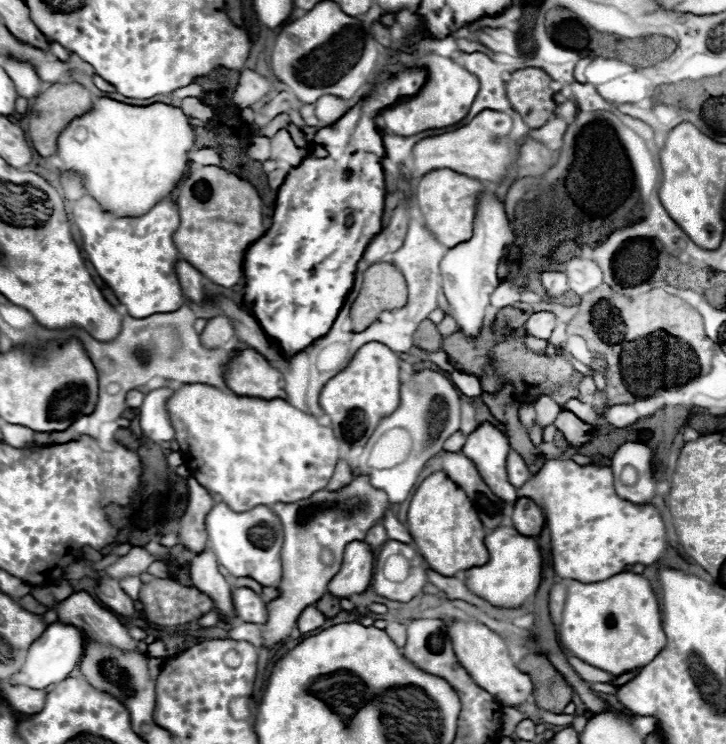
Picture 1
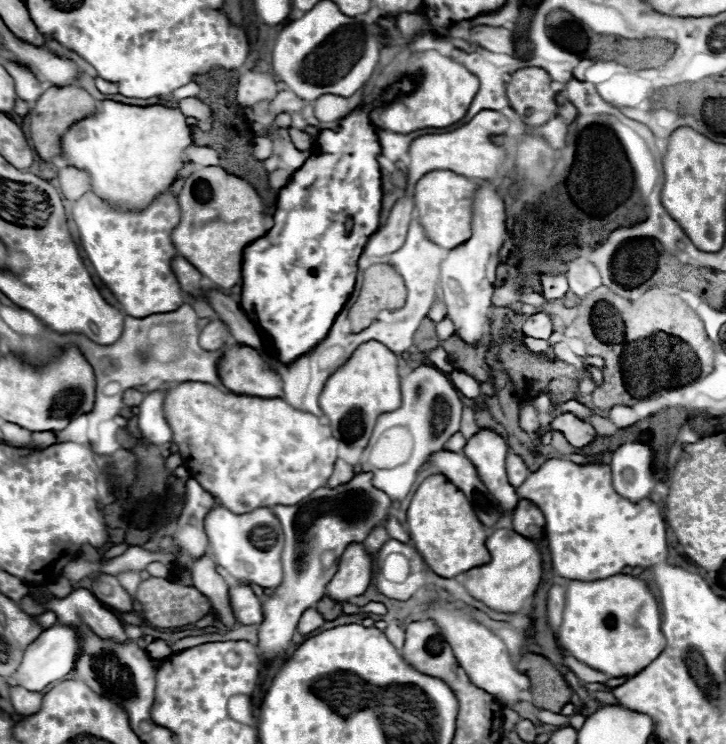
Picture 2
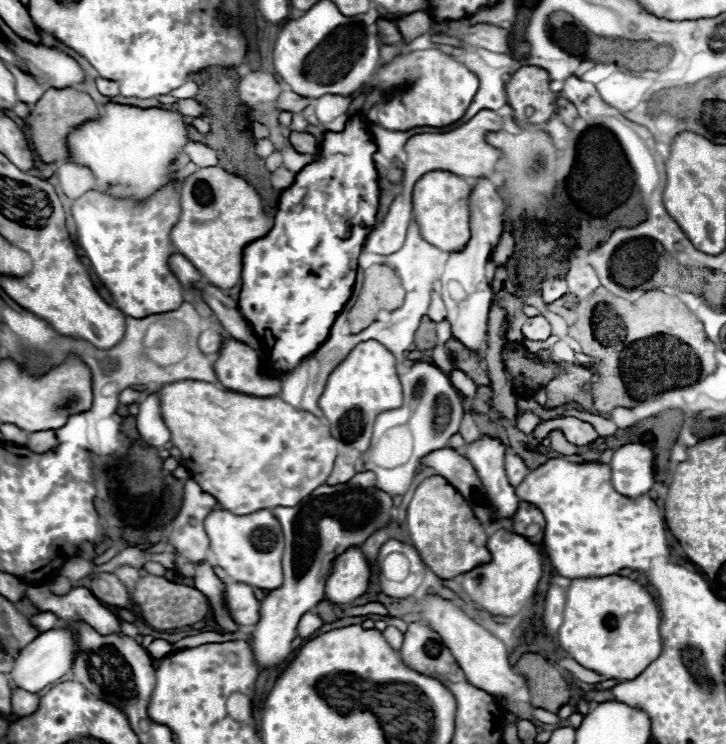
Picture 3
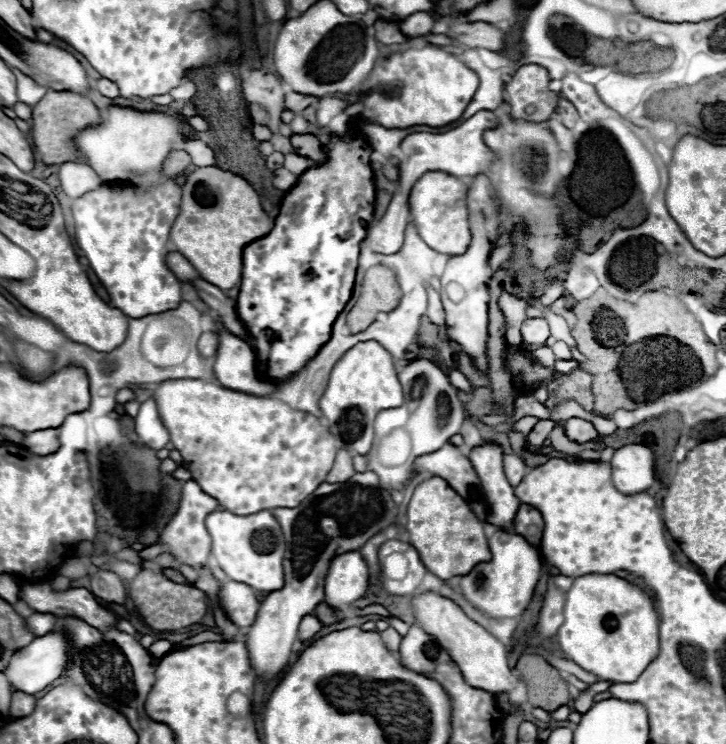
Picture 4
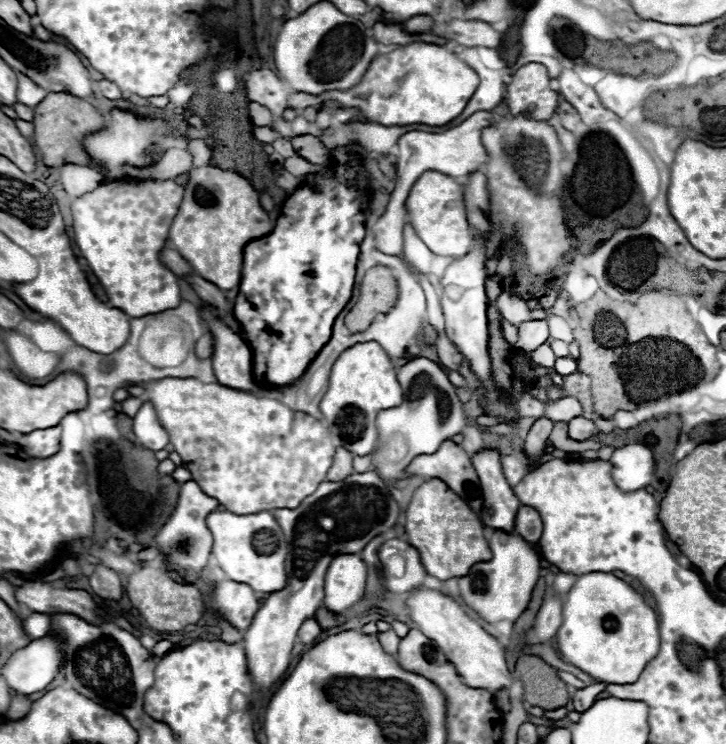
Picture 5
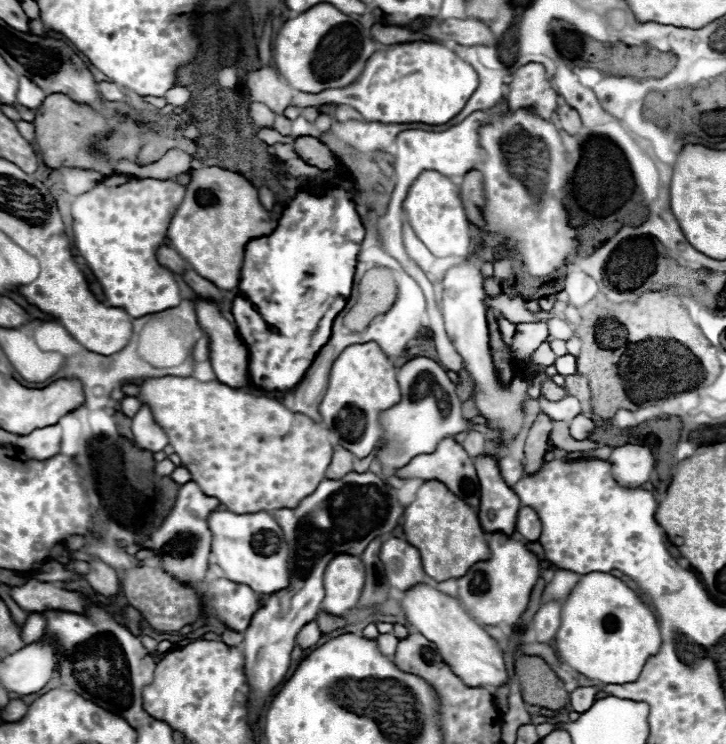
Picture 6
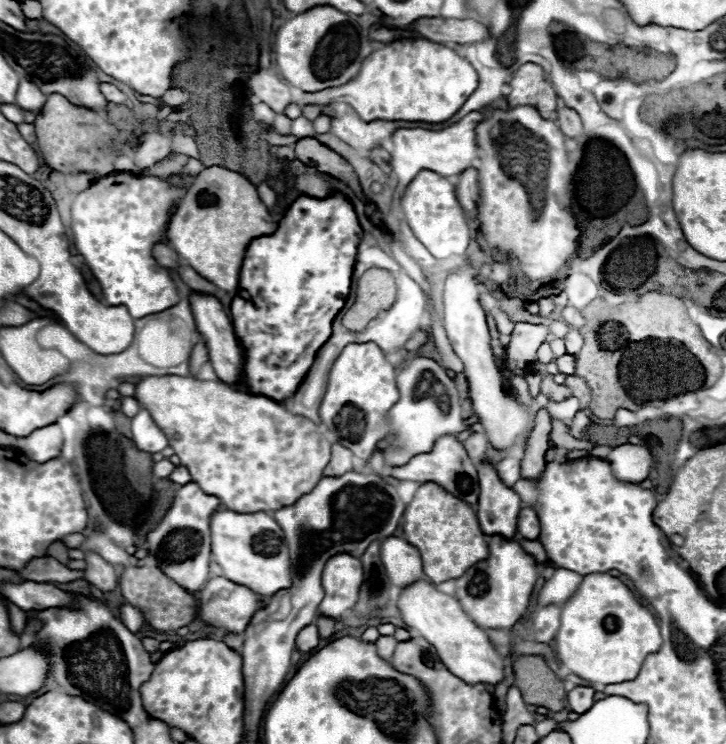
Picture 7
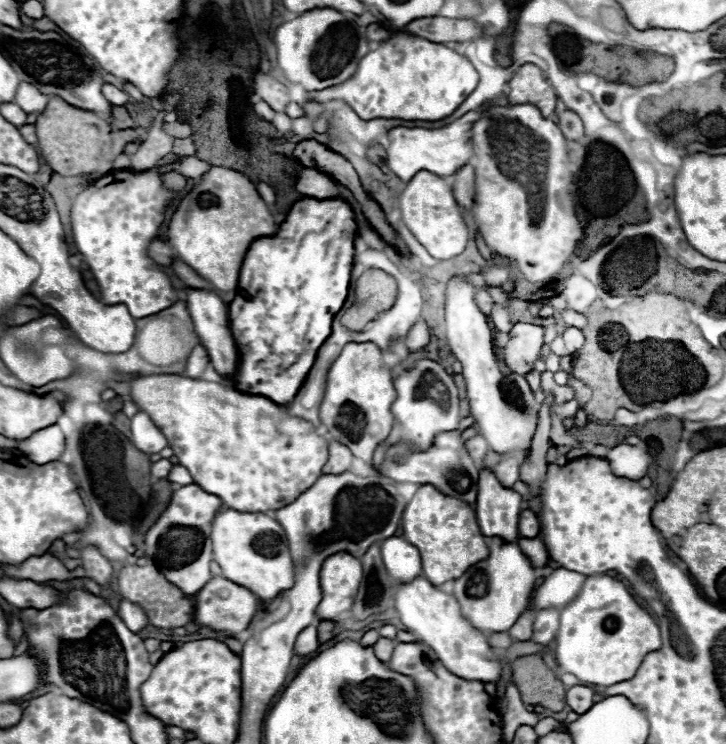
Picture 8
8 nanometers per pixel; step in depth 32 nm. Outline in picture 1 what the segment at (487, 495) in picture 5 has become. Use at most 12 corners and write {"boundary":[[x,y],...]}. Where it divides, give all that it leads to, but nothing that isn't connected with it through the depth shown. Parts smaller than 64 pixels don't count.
{"boundary":[[490,424],[466,438],[464,456],[504,502],[518,500],[508,482],[508,438]]}

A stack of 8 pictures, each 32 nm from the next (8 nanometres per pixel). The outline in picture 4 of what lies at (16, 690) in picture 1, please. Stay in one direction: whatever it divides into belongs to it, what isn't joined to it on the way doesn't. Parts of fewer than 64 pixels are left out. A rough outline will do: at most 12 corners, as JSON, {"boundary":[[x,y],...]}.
{"boundary":[[12,694],[8,716],[28,716],[36,704],[34,696]]}

